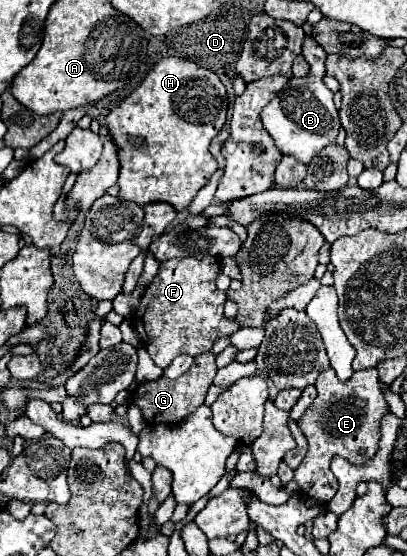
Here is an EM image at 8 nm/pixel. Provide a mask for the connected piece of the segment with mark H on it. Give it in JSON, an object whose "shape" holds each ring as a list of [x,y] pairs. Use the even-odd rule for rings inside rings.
{"shape":[[[162,58],[154,68],[146,74],[142,84],[122,100],[110,114],[106,116],[108,132],[116,144],[118,162],[120,162],[120,200],[136,202],[140,206],[152,204],[152,202],[168,202],[176,210],[188,208],[196,192],[210,180],[210,176],[216,172],[218,164],[212,158],[208,146],[212,138],[220,132],[220,128],[226,122],[226,88],[220,82],[218,74],[214,74],[208,68],[198,66],[192,60],[186,58]]]}

